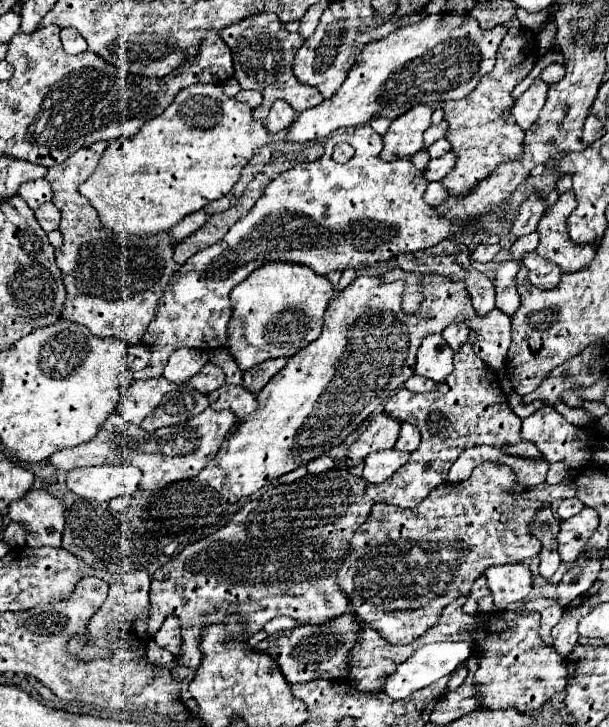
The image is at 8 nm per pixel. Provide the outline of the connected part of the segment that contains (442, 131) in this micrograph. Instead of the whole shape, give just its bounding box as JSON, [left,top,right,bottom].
[424,121,448,147]

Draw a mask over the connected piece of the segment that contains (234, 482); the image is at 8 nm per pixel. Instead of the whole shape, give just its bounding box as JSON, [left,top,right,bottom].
[144,273,510,537]

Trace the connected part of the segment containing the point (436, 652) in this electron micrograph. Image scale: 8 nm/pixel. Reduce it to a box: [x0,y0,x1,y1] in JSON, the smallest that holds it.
[384,641,472,699]

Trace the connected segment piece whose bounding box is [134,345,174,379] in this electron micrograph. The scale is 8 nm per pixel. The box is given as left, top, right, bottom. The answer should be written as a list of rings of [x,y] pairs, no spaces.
[[[152,345],[150,347],[150,365],[136,371],[134,373],[134,379],[152,379],[152,377],[160,377],[164,367],[166,367],[166,361],[168,361],[168,355],[172,353],[174,349],[172,347],[162,347],[162,345]]]

